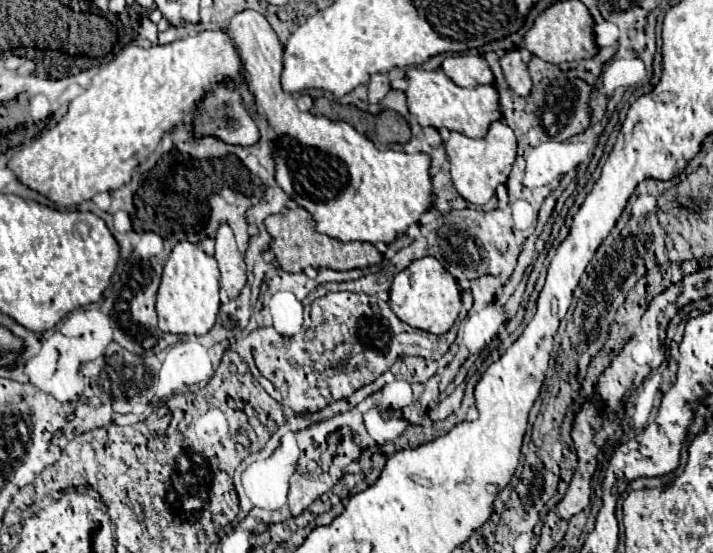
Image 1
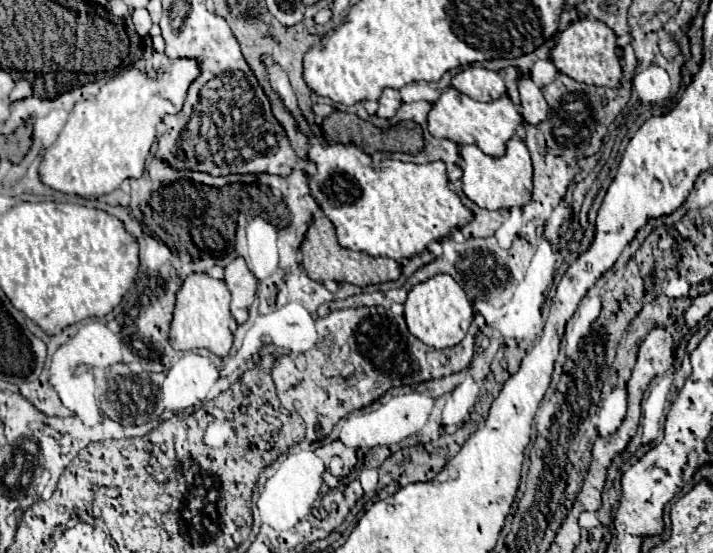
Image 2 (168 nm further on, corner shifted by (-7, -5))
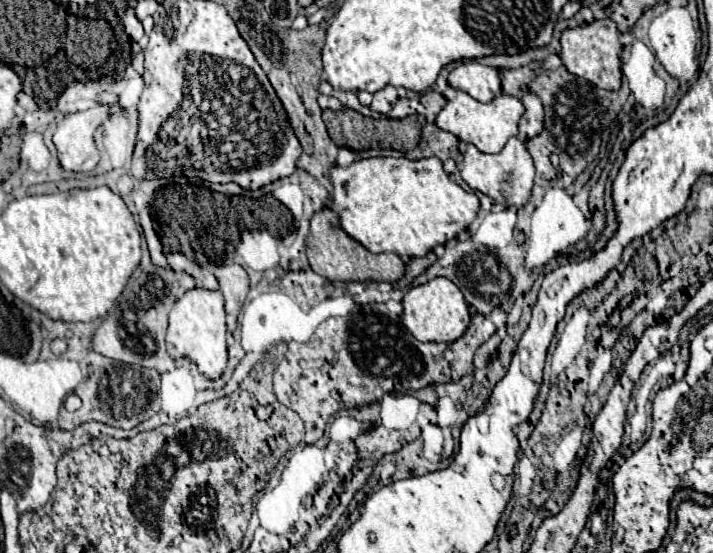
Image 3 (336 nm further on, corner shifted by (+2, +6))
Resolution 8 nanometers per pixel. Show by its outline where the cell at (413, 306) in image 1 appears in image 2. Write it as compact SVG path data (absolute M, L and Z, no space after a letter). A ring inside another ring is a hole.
M438 274L422 284L416 284L408 292L408 298L404 304L404 316L406 316L408 330L418 340L422 340L432 348L452 348L464 340L470 328L470 322L474 318L474 308L466 298L466 292L454 282L452 276Z

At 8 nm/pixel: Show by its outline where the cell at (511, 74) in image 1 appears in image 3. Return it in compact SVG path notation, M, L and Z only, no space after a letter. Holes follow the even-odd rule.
M529 89L523 91L521 103L525 107L525 113L519 121L519 135L517 137L521 141L525 141L543 129L543 105L541 105L541 99L535 93L531 93Z

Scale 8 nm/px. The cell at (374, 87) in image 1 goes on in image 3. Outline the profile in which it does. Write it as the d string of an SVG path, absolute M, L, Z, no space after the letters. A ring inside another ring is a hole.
M387 85L383 89L379 89L375 95L373 95L373 103L371 103L371 109L377 111L377 113L389 113L389 109L395 105L397 101L397 89L393 85Z

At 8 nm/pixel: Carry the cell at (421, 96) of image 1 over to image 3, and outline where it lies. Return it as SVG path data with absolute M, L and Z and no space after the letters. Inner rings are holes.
M457 91L457 97L449 99L443 105L443 109L439 111L439 115L435 117L435 125L443 131L453 133L461 141L473 143L483 153L499 153L503 149L505 141L509 137L517 135L517 123L519 123L519 117L523 111L525 109L523 109L521 101L507 93L493 97L489 103L479 103L473 97L469 97L467 93Z

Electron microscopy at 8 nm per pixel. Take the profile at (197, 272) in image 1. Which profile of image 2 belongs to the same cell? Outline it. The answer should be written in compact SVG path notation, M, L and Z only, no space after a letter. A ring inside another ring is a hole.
M190 274L176 294L176 310L170 328L170 346L174 350L206 348L218 358L228 356L232 348L232 314L230 314L230 292L224 280L214 280L208 274Z

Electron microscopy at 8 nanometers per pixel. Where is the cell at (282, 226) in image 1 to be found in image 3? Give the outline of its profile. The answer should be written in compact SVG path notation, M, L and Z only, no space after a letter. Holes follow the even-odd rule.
M321 209L311 219L311 229L307 235L307 259L311 269L325 277L337 281L387 281L393 283L403 277L405 263L395 253L371 253L361 243L353 241L343 233L337 213L331 209Z

